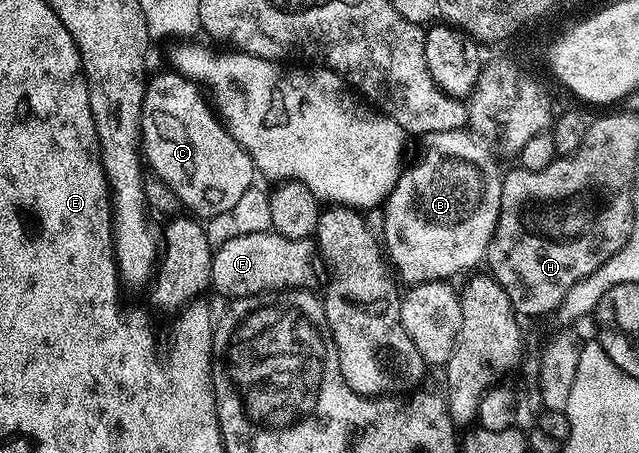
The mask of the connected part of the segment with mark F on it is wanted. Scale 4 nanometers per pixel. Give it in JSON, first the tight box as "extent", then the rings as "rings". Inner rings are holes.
{"extent":[212,231,320,299],"rings":[[[269,231],[267,233],[243,233],[226,243],[215,246],[212,255],[212,284],[227,299],[238,297],[255,297],[257,293],[278,293],[281,289],[315,290],[320,281],[318,263],[318,246],[312,237],[302,239],[286,239],[281,233]]]}

